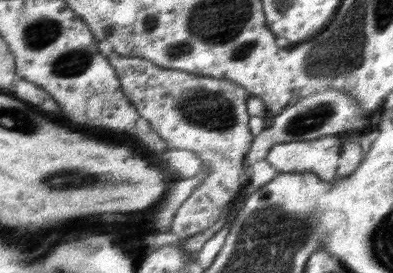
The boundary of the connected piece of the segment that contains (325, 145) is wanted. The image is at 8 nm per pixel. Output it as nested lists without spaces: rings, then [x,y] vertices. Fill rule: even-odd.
[[[328,135],[312,141],[276,142],[266,160],[279,173],[314,173],[330,183],[336,179],[342,152],[342,137]]]

